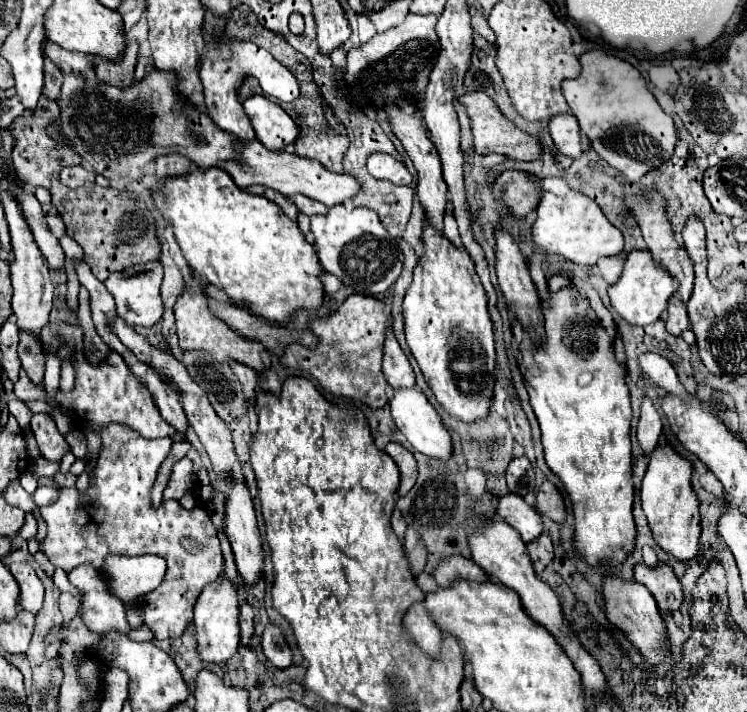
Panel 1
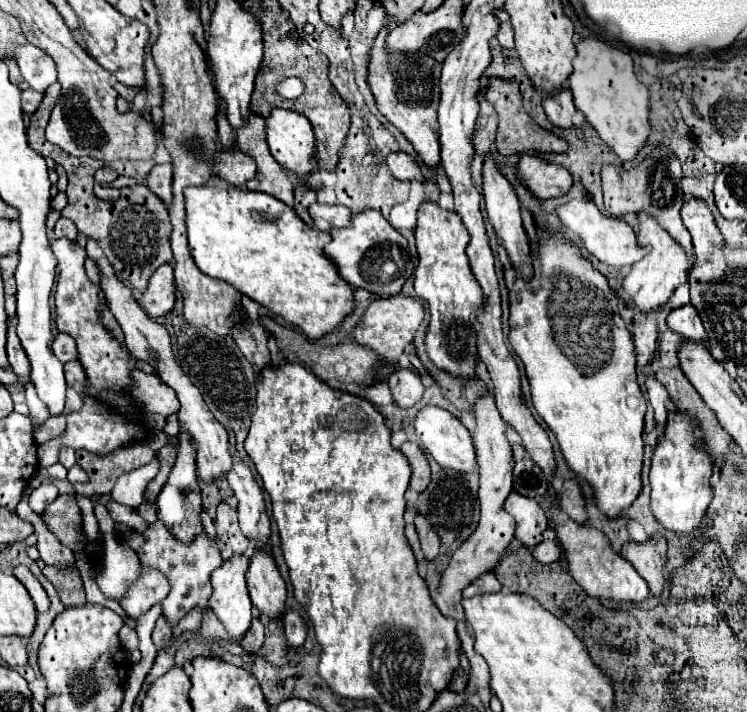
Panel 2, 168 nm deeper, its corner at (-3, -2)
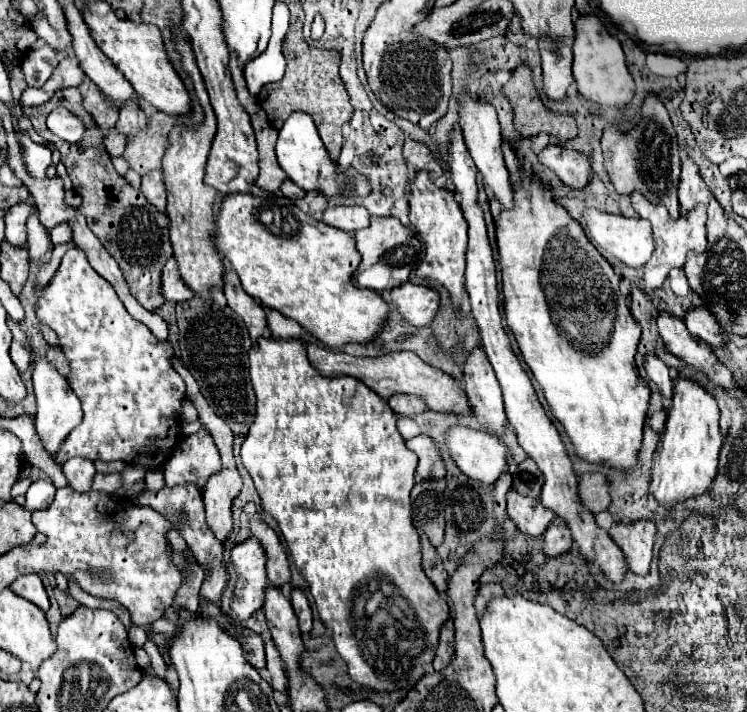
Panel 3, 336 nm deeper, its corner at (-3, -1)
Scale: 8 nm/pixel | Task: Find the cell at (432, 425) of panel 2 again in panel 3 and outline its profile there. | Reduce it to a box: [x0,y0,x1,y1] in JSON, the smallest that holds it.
[444,426,510,484]

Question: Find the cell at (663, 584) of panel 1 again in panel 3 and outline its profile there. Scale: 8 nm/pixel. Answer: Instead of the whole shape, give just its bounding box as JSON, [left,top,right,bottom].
[610,520,656,576]

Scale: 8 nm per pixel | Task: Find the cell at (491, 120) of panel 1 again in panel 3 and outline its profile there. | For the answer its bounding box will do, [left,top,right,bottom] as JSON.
[504,66,576,142]

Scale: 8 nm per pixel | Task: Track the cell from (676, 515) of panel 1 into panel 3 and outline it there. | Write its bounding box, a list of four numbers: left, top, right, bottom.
[644,354,722,510]

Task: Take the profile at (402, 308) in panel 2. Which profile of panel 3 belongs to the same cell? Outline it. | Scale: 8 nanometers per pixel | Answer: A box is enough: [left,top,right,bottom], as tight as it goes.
[390,282,440,328]

